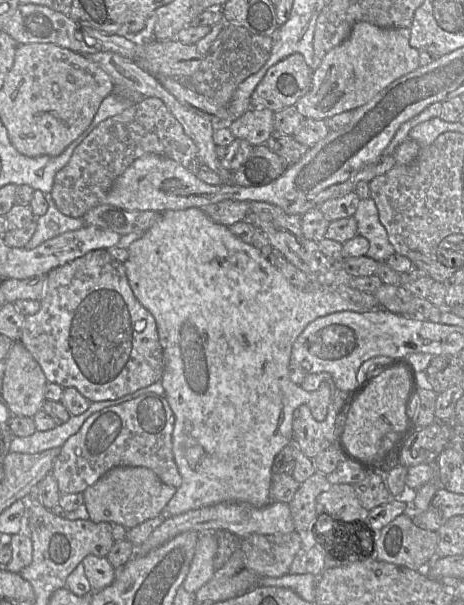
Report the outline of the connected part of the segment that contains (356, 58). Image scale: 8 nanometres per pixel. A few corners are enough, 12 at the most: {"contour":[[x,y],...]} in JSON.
{"contour":[[357,22],[296,102],[353,111],[419,66],[410,28]]}

